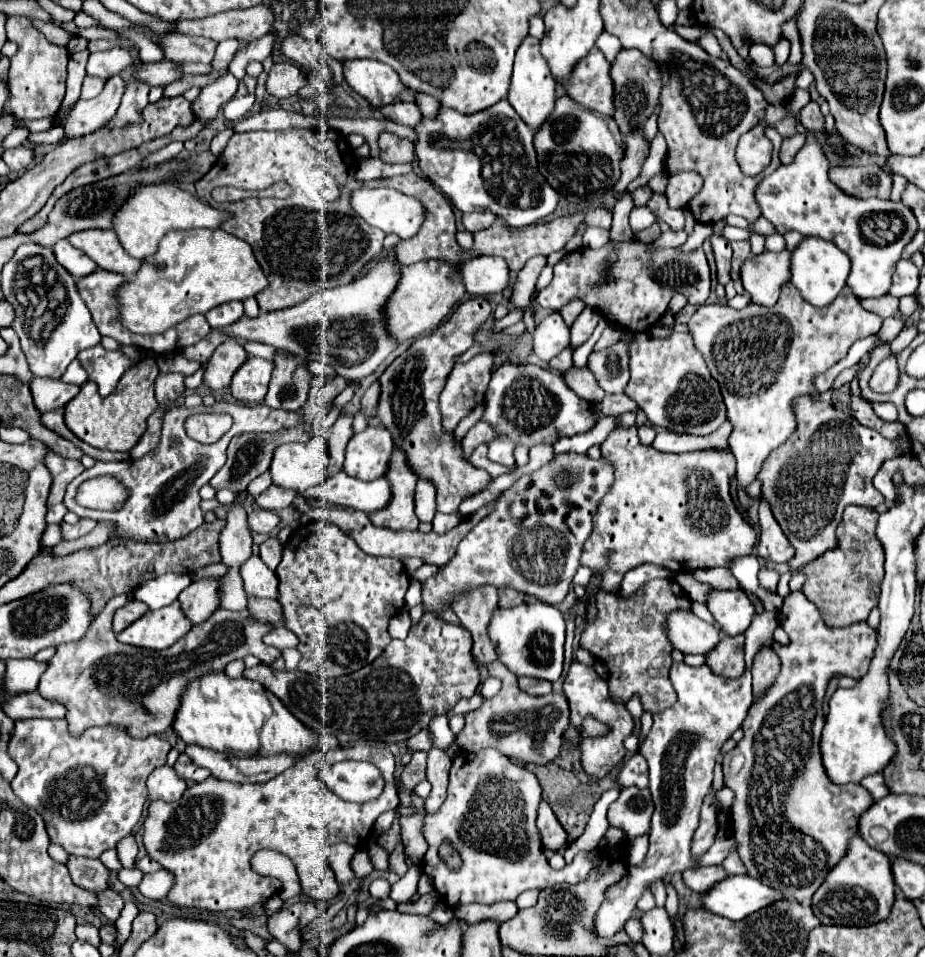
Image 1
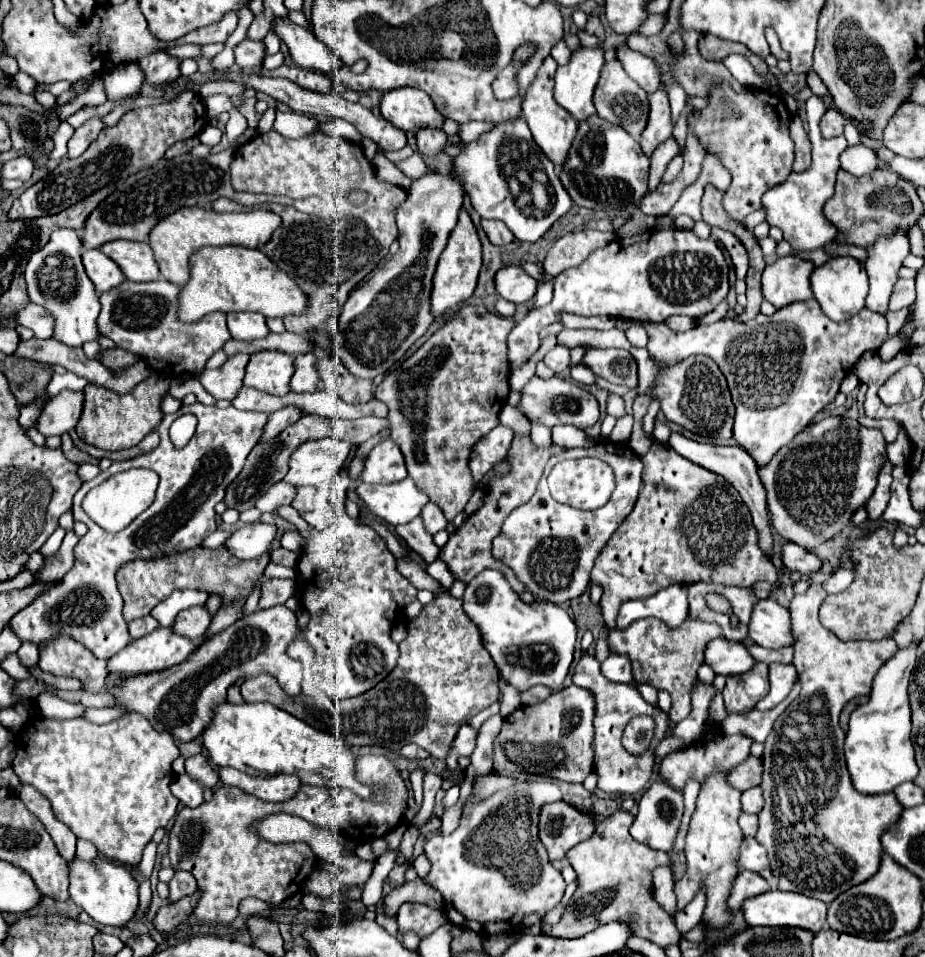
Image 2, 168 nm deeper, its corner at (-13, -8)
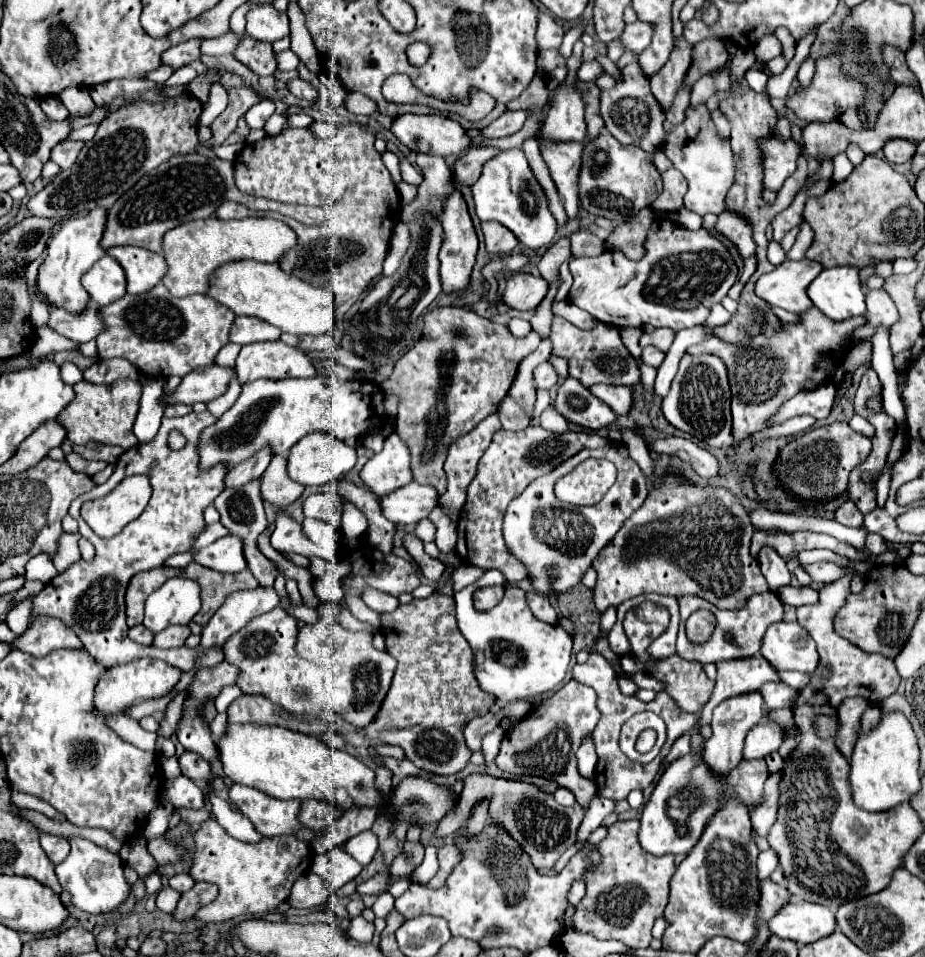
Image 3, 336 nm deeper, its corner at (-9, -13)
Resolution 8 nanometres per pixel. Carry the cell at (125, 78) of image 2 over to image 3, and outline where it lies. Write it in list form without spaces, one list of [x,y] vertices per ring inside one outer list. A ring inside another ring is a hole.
[[[163,65],[163,67],[157,67],[155,71],[147,73],[143,79],[147,79],[147,81],[153,81],[153,83],[165,83],[165,81],[167,81],[171,75],[173,75],[173,73],[171,73],[171,69],[167,69],[167,67]]]

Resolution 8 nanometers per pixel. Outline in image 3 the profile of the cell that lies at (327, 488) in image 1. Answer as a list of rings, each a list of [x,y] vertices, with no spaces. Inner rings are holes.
[[[417,481],[381,497],[383,515],[397,525],[409,525],[425,519],[435,505],[437,491],[431,485],[419,485]]]

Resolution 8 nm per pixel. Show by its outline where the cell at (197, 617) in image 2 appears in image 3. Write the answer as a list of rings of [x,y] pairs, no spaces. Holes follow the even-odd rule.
[[[171,625],[167,629],[163,629],[161,633],[155,635],[153,645],[155,647],[163,647],[163,649],[171,649],[171,647],[183,647],[185,639],[191,635],[191,629],[187,625]]]

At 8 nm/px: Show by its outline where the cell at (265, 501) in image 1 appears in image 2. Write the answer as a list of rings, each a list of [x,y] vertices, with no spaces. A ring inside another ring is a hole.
[[[299,486],[297,488],[297,498],[293,502],[293,506],[301,512],[307,512],[307,510],[313,510],[315,508],[315,494],[317,490],[311,488],[311,486]]]

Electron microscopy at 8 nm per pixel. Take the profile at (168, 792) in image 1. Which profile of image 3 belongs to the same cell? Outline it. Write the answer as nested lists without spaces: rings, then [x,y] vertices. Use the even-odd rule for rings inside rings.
[[[177,777],[167,781],[165,789],[165,799],[175,807],[175,809],[203,809],[205,807],[205,793],[203,789],[193,783],[187,777]]]

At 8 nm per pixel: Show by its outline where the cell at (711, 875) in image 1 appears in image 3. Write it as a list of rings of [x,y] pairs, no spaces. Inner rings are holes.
[[[769,879],[759,881],[759,893],[761,897],[757,903],[757,923],[765,925],[771,913],[777,913],[789,901],[789,893],[785,887],[779,887]]]

